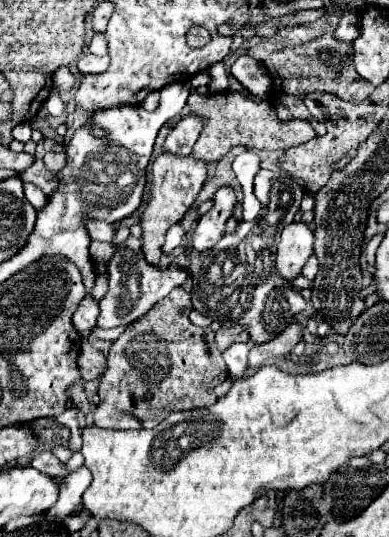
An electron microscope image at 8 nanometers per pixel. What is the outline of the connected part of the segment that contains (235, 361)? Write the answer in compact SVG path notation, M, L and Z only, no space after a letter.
M234 342L222 352L222 358L226 360L226 366L228 366L228 370L230 370L230 374L234 378L242 378L244 376L246 358L248 358L250 348L252 348L252 344L248 344L248 342Z

